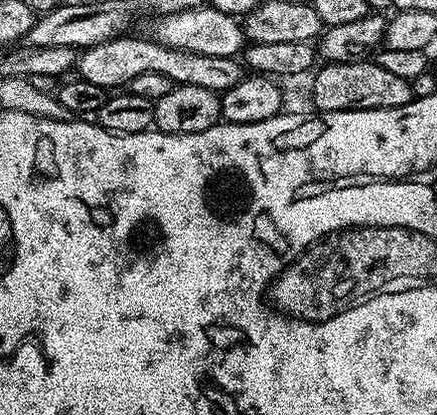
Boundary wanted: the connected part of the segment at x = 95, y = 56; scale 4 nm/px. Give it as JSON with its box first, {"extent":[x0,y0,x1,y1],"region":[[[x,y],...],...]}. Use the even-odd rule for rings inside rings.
{"extent":[75,36,243,95],"region":[[[129,36],[112,37],[103,43],[95,43],[80,50],[75,66],[76,76],[87,79],[87,83],[95,83],[107,91],[117,91],[128,86],[129,81],[138,78],[139,75],[155,72],[165,75],[174,85],[207,87],[207,91],[218,95],[235,87],[235,83],[239,83],[243,76],[243,65],[237,57],[195,55],[191,51],[160,45],[158,41],[149,37],[145,39]]]}

